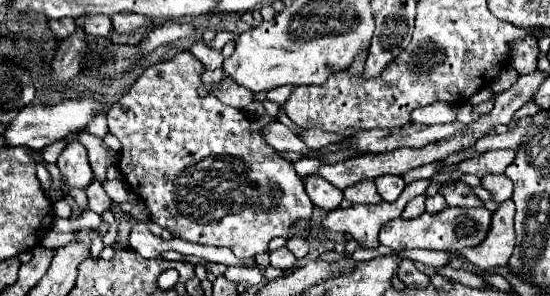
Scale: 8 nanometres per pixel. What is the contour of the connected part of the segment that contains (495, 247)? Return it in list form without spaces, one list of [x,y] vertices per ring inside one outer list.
[[[506,200],[492,214],[492,226],[486,240],[476,248],[464,248],[456,254],[466,256],[472,264],[486,270],[492,266],[506,266],[514,248],[514,202]]]

